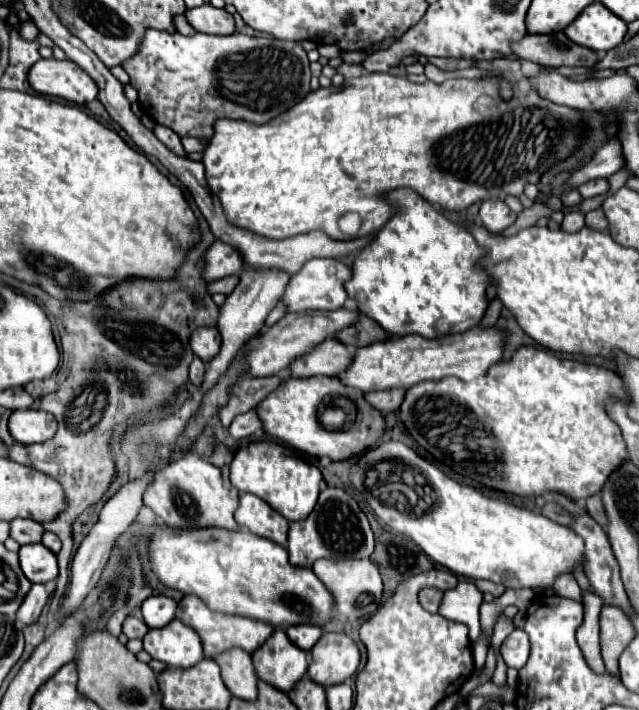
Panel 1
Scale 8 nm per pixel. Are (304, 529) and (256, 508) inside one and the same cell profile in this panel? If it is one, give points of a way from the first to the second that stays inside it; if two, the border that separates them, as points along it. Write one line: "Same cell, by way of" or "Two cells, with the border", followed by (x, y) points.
Two cells, with the border (286, 547), (286, 545), (288, 544), (287, 540), (290, 523)

